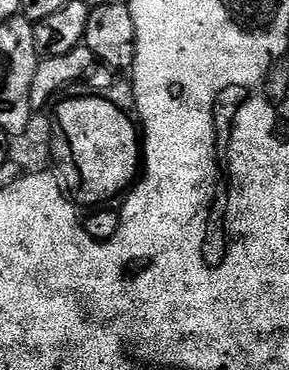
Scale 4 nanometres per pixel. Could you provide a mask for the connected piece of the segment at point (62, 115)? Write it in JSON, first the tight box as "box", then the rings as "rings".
{"box":[54,95,142,206],"rings":[[[83,95],[73,100],[61,99],[61,104],[55,105],[54,128],[64,135],[64,141],[55,145],[54,171],[61,188],[77,205],[104,206],[137,179],[142,164],[142,140],[129,113],[98,95]]]}

